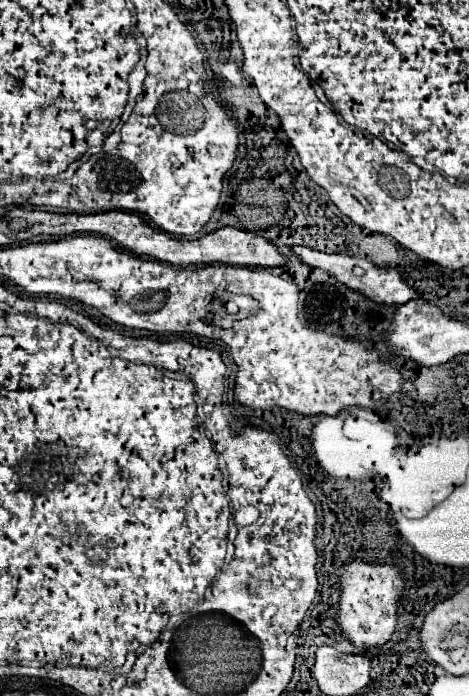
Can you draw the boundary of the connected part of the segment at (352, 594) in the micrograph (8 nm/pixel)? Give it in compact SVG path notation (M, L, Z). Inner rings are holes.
M353 561L339 571L341 577L341 601L339 601L339 627L345 637L359 649L371 649L387 643L397 625L397 605L403 593L403 579L397 567L369 565Z

